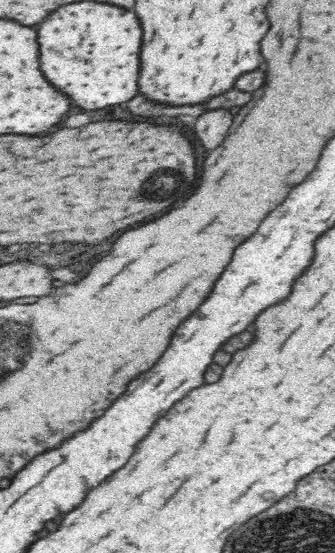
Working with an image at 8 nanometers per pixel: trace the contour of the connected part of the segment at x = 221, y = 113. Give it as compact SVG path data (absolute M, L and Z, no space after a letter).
M210 110L196 120L194 132L200 138L202 146L212 150L220 146L222 140L228 136L230 124L232 124L232 114L228 110Z

